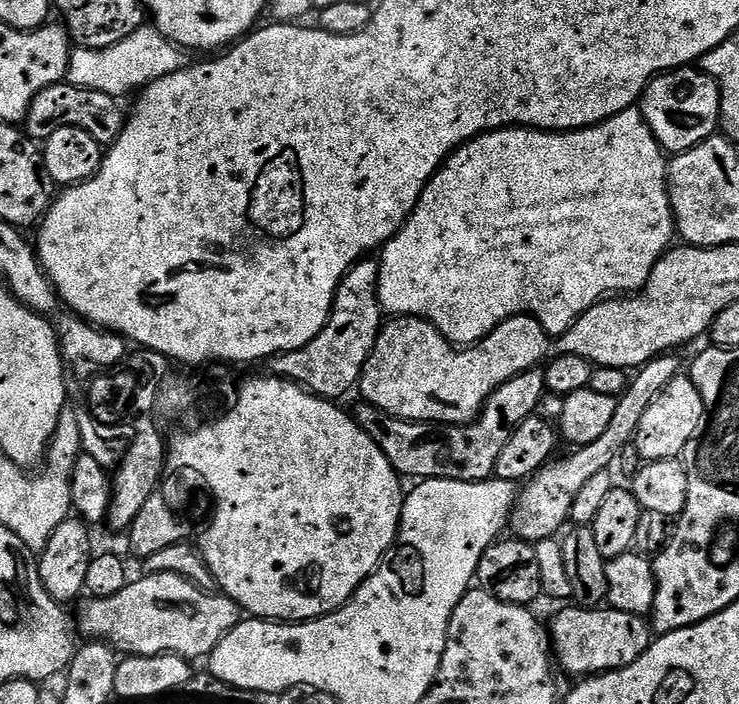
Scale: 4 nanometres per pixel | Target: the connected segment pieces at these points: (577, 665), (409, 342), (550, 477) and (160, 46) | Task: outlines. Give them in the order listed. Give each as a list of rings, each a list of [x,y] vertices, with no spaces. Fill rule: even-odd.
[[[564,606],[550,624],[550,644],[555,659],[575,678],[599,676],[601,672],[614,672],[630,666],[651,646],[654,629],[645,617],[626,614],[611,606],[581,608]]]
[[[527,314],[503,320],[479,344],[459,350],[426,319],[392,318],[381,327],[374,342],[358,392],[367,403],[403,420],[470,424],[498,386],[549,359],[548,343],[550,337],[544,327]]]
[[[665,354],[646,362],[631,377],[627,390],[616,401],[614,418],[610,426],[592,444],[586,444],[572,450],[565,460],[557,459],[549,462],[523,485],[516,504],[510,513],[510,532],[515,539],[535,542],[550,540],[557,535],[556,531],[565,523],[569,523],[572,515],[574,498],[578,496],[582,486],[594,474],[609,471],[612,463],[620,456],[624,447],[631,445],[636,439],[638,422],[642,422],[642,414],[646,414],[646,406],[654,402],[654,398],[666,386],[666,382],[674,382],[674,378],[681,375],[679,355]],[[560,460],[560,461],[559,461]],[[557,463],[557,464],[556,464]]]
[[[145,26],[134,30],[130,38],[109,48],[73,47],[66,80],[79,88],[98,90],[102,94],[110,94],[117,98],[125,98],[124,96],[128,95],[131,97],[150,82],[166,78],[166,74],[174,74],[186,67],[184,56],[185,49],[180,45],[173,40],[167,40],[156,27]]]

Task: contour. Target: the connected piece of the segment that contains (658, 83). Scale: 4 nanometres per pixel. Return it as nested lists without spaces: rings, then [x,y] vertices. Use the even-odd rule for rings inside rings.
[[[696,66],[661,72],[644,90],[642,111],[665,153],[679,154],[717,135],[720,128],[720,88],[712,77]]]

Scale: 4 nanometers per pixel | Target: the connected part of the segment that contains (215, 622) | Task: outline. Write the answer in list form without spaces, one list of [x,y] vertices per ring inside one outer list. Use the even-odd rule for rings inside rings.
[[[173,572],[133,579],[110,598],[92,598],[78,616],[78,632],[88,640],[103,640],[129,656],[175,654],[211,657],[218,642],[242,619],[242,609],[223,594],[209,594]]]

